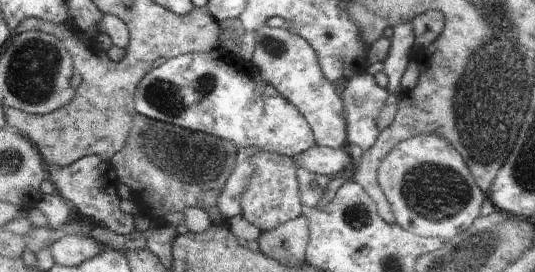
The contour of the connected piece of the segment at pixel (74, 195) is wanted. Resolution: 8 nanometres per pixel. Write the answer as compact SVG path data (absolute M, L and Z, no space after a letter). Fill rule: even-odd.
M84 156L73 164L65 167L47 166L48 176L55 185L56 192L61 195L74 209L75 215L87 216L97 220L97 224L107 226L117 234L131 234L135 232L136 215L121 211L120 197L117 195L118 182L110 162L103 162L99 156Z

